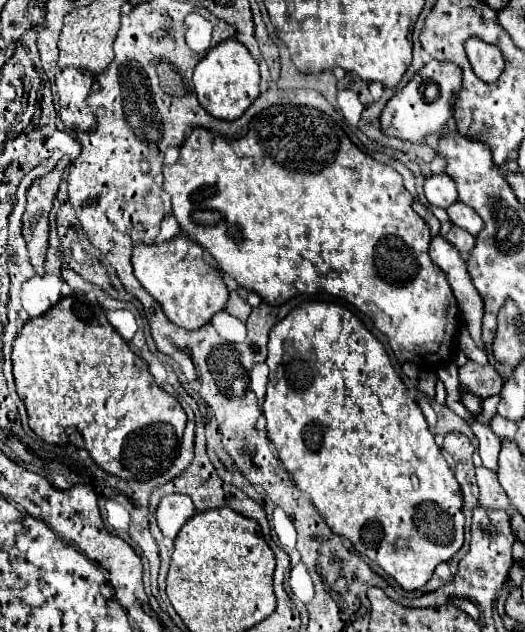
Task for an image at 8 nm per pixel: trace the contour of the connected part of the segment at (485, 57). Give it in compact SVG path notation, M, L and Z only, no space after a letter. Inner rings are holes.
M471 37L469 41L465 41L465 53L475 75L487 83L495 82L504 70L501 49L497 49L497 45L481 41L479 37Z

